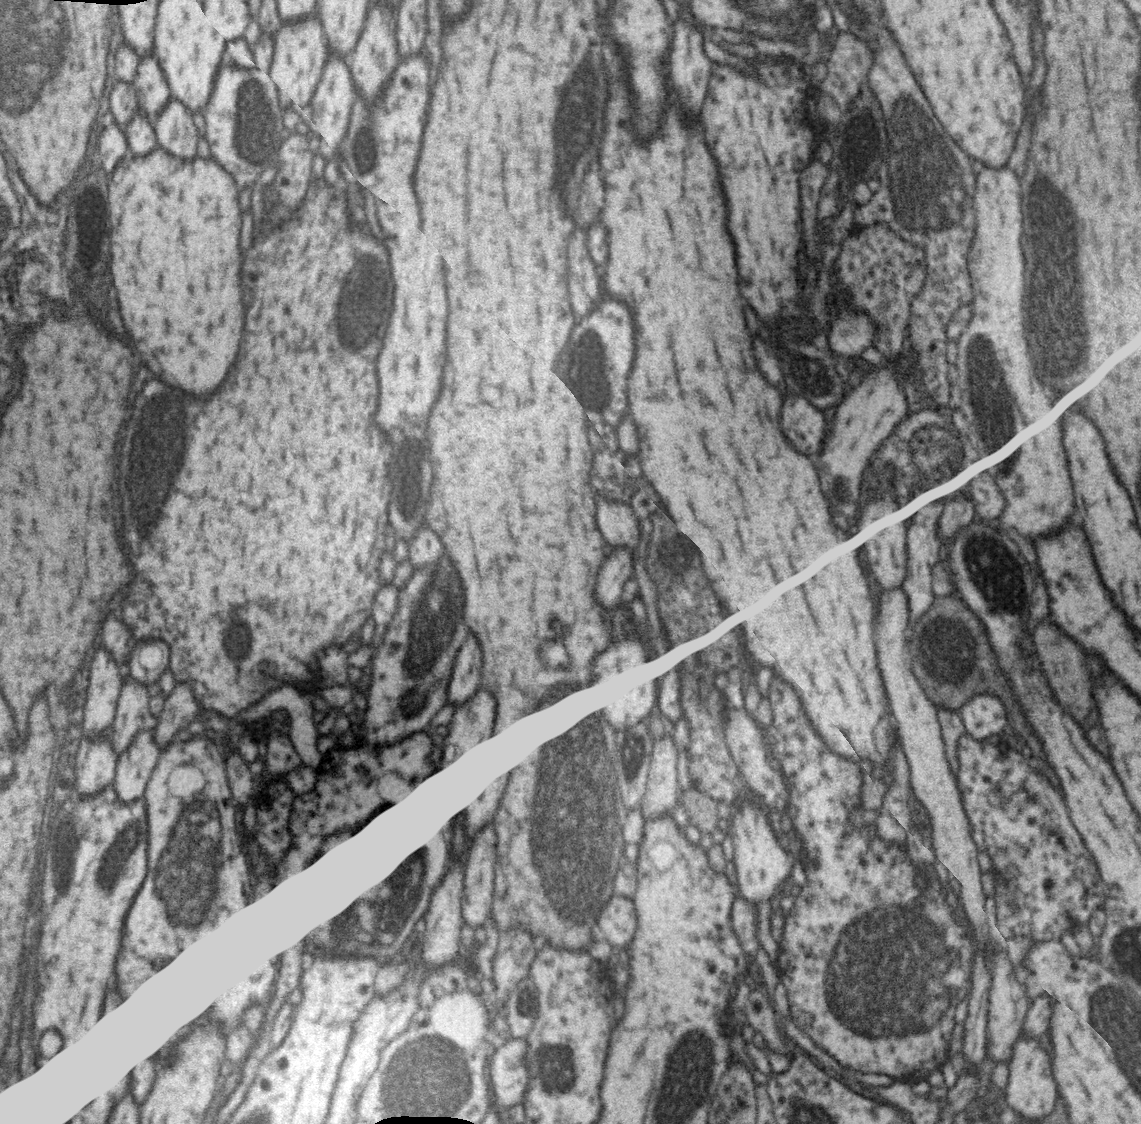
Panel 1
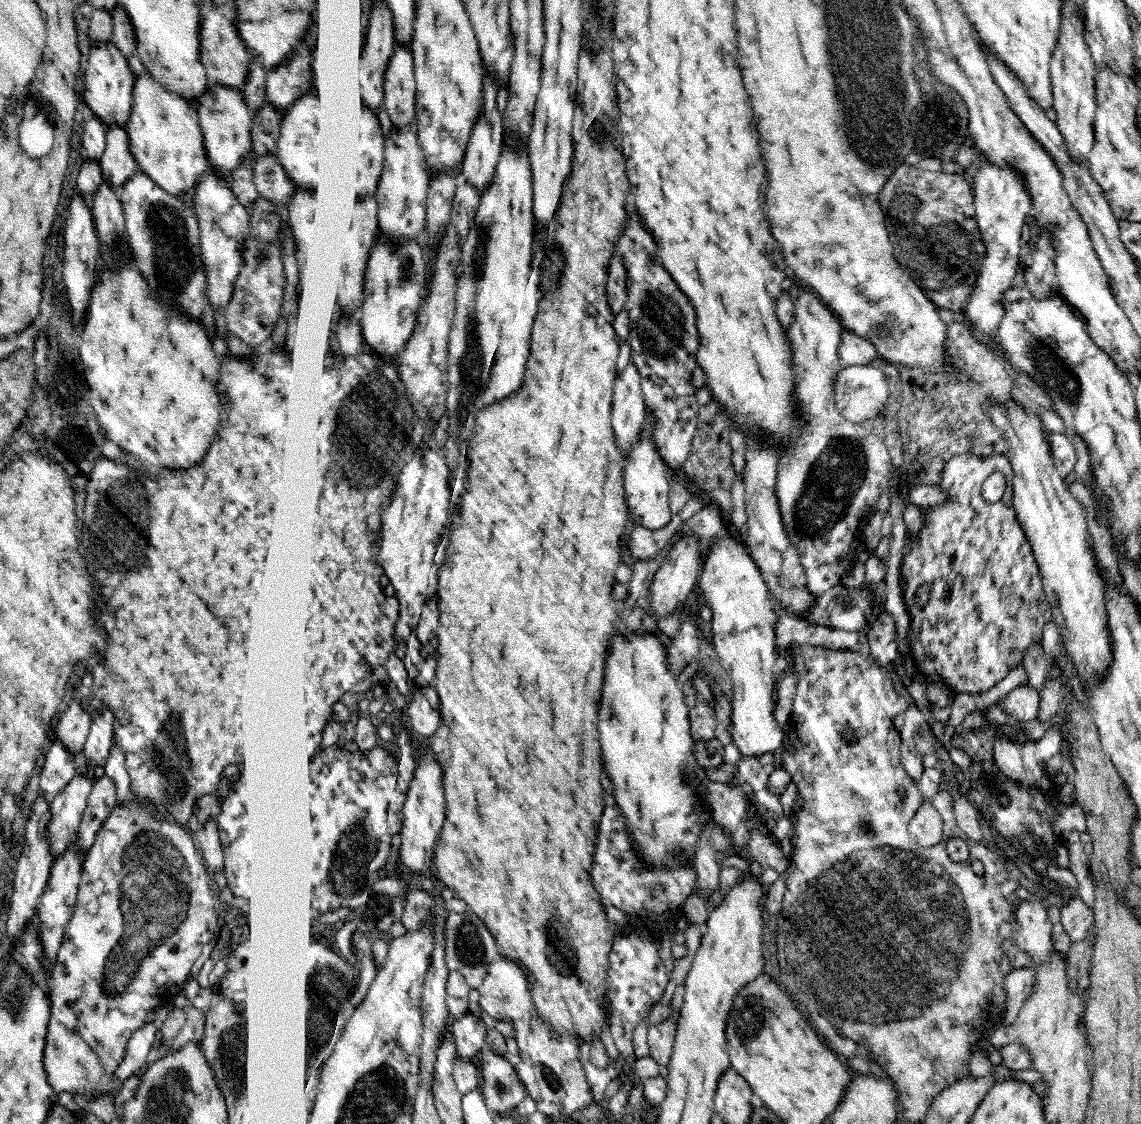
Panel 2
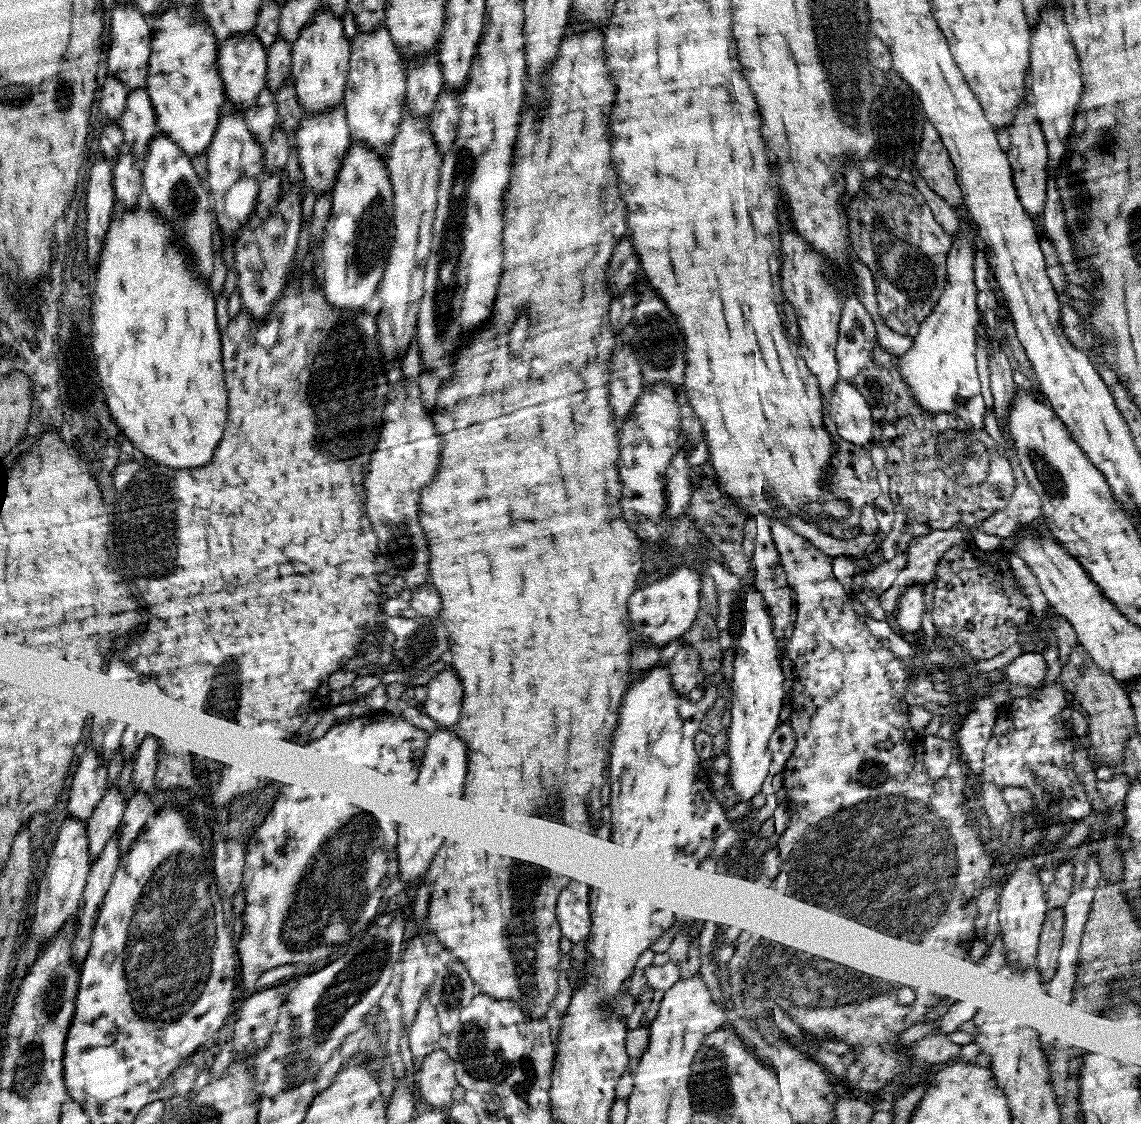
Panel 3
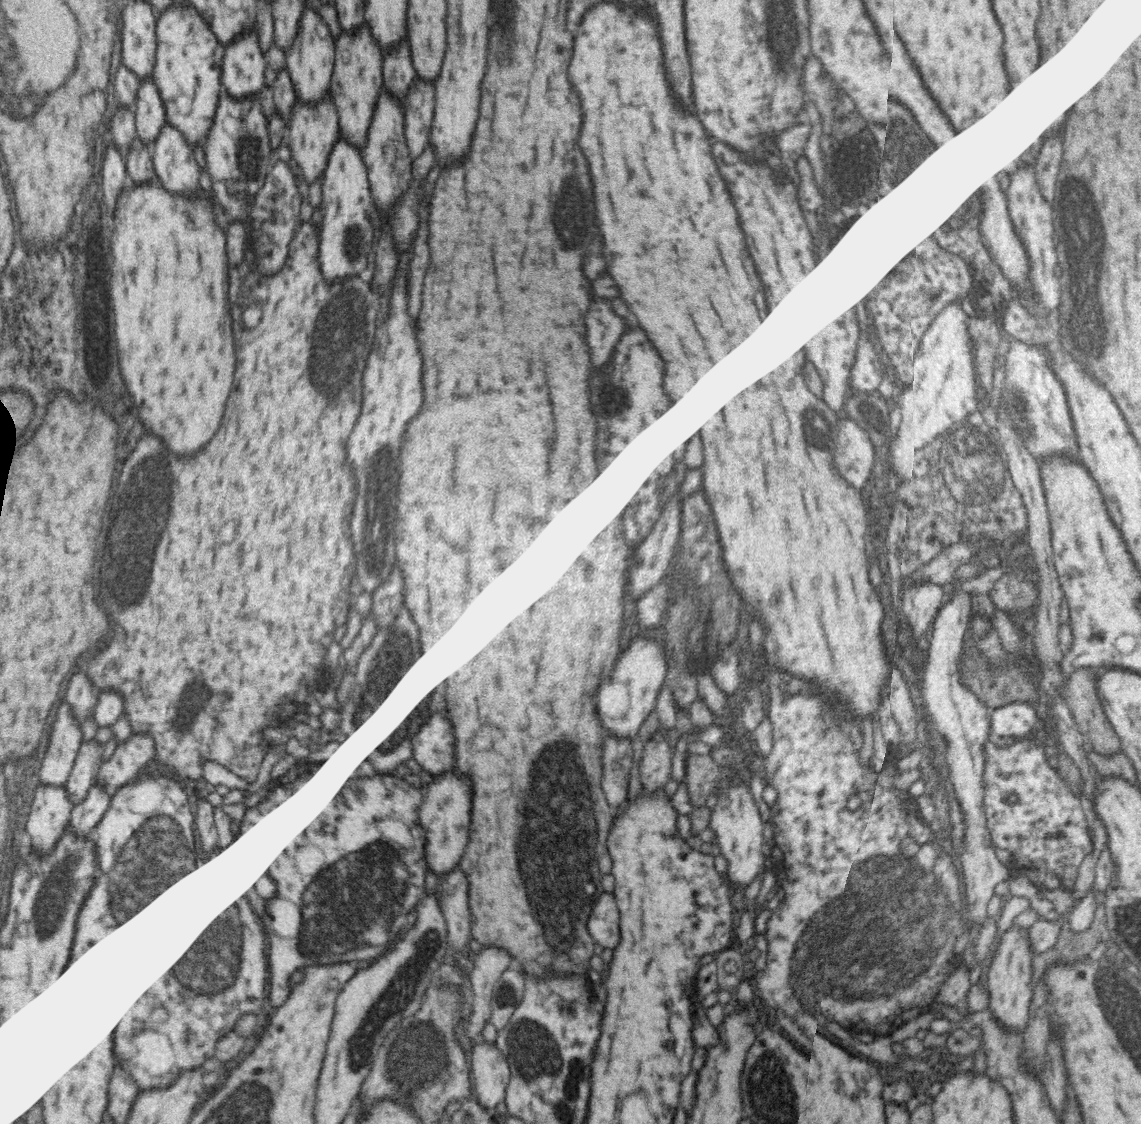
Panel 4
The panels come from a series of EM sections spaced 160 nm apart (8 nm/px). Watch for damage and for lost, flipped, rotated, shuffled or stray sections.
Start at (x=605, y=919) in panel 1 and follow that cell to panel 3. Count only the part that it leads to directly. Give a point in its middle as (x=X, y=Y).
(x=573, y=912)

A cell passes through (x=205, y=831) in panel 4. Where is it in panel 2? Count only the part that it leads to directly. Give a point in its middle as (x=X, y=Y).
(x=207, y=835)

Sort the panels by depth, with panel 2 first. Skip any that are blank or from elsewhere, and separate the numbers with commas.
2, 3, 4, 1

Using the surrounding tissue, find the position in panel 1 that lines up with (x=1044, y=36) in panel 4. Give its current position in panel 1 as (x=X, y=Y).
(x=1051, y=36)

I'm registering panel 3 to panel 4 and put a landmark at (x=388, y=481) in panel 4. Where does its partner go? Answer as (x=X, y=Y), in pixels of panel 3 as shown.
(x=412, y=496)

